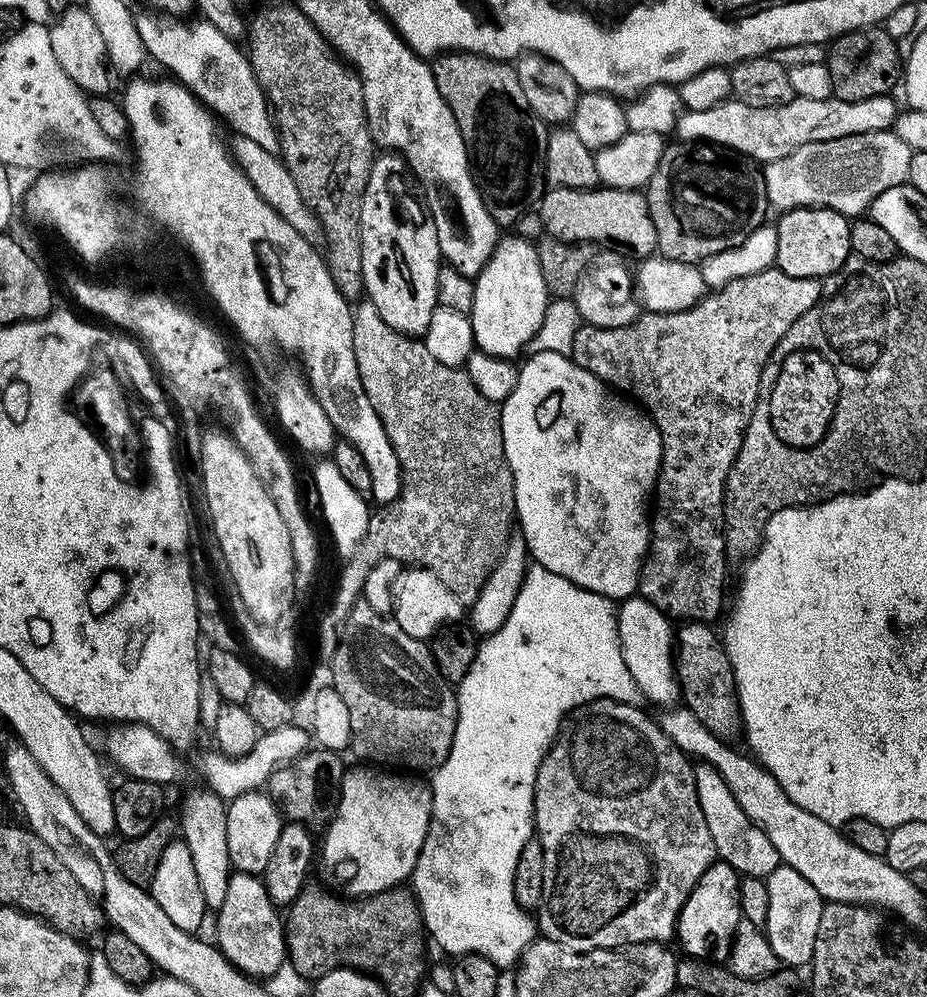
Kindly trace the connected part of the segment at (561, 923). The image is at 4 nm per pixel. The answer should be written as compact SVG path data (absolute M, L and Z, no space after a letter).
M591 700L581 708L568 713L560 726L556 741L540 764L534 786L534 836L542 846L542 898L538 909L538 928L543 939L558 942L574 952L592 952L596 948L622 948L631 944L668 942L673 939L676 919L690 890L702 874L717 859L714 838L706 826L702 806L698 806L696 769L684 751L636 704L623 704L620 700Z

